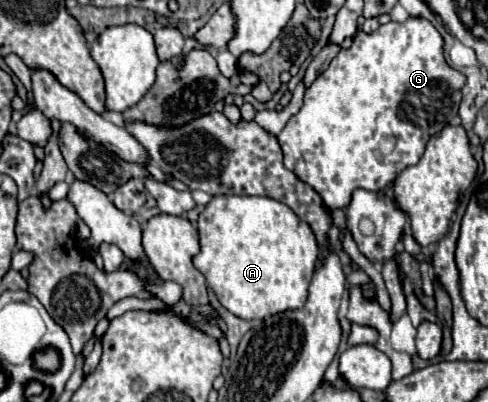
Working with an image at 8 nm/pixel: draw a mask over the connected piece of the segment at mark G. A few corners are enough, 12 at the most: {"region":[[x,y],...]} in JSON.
{"region":[[428,20],[360,30],[278,134],[328,208],[456,118]]}

